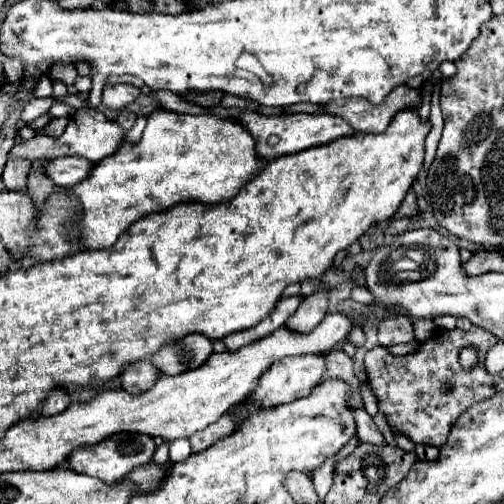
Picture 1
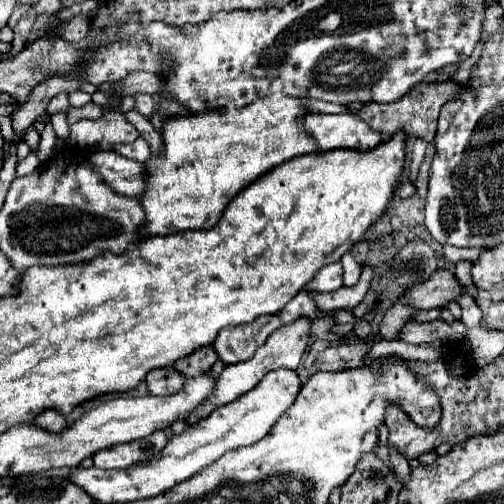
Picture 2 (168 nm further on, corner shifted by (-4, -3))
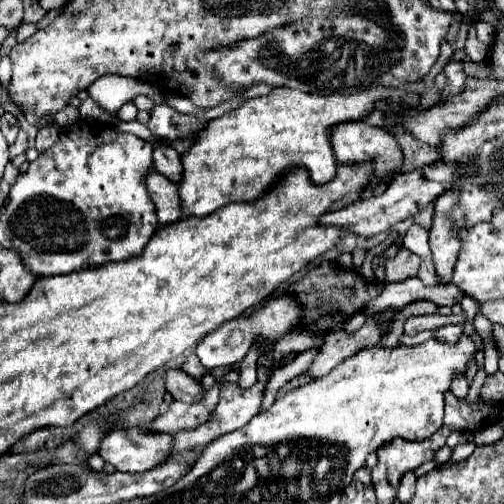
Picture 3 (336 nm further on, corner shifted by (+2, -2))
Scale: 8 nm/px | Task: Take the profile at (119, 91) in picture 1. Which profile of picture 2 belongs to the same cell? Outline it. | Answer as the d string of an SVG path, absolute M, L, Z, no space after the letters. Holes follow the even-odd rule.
M136 94L134 98L136 98L136 110L138 110L140 114L144 114L146 118L150 118L152 112L156 110L156 102L154 102L154 98L148 96L148 94Z

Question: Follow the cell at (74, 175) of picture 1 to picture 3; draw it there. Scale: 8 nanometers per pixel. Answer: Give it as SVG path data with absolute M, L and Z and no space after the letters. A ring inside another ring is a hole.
M152 171L148 173L148 193L156 205L156 216L158 223L165 225L178 221L182 217L180 213L180 199L178 199L178 189L176 183L166 179L164 175Z

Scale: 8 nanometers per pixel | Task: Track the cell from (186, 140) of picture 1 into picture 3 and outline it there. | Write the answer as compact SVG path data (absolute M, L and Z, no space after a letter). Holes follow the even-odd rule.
M376 87L364 93L356 95L312 95L304 93L300 89L272 89L268 97L254 97L246 99L240 107L228 111L226 115L212 119L206 123L204 129L200 129L190 149L182 153L182 179L178 181L178 195L180 195L180 209L186 217L206 217L212 211L232 203L232 201L254 201L256 195L262 195L266 187L270 187L276 181L276 175L284 173L290 167L304 165L310 171L310 177L314 183L328 183L336 175L336 157L332 153L330 141L328 141L328 129L342 121L358 121L366 117L374 107L376 101L386 99L392 103L402 105L416 105L418 95L410 93L406 89L386 89Z

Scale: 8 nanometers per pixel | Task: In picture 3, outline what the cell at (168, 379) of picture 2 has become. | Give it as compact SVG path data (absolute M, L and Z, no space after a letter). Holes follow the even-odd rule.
M168 369L166 371L166 391L184 403L194 403L202 395L202 385L198 379L192 379L182 369Z

